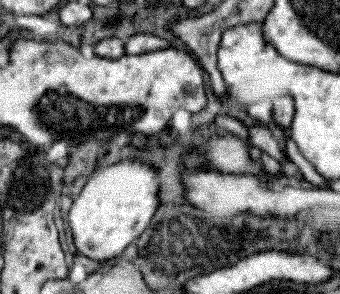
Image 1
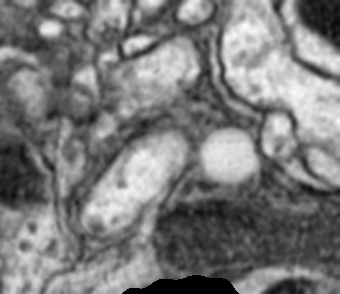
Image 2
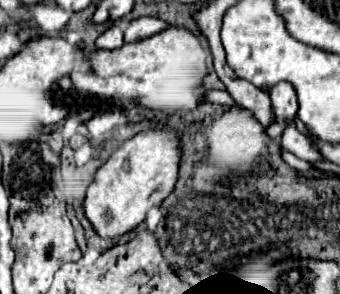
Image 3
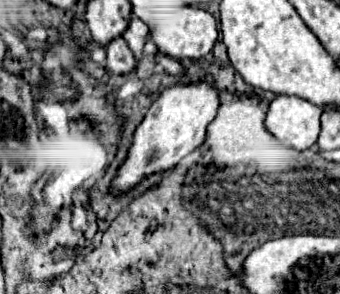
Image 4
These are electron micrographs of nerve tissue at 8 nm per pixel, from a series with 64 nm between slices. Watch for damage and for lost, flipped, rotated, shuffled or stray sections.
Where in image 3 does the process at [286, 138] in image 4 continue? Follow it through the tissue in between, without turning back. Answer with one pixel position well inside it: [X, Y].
[284, 97]

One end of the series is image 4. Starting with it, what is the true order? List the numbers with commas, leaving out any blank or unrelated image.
4, 2, 3, 1

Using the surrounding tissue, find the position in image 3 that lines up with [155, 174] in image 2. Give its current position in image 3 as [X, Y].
[162, 159]

